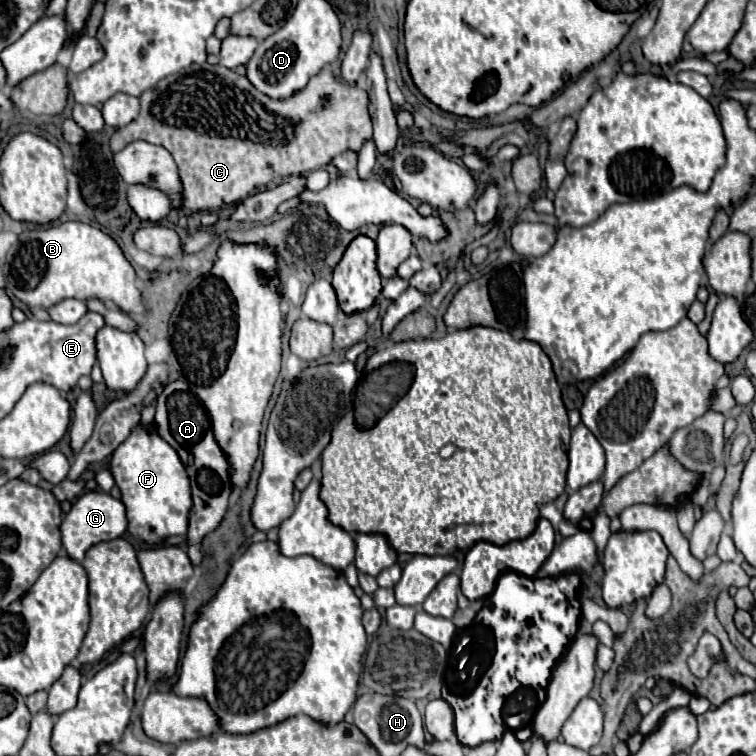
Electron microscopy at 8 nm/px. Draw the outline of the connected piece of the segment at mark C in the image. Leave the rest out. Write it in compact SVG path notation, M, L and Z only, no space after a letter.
M191 66L163 78L155 88L141 94L141 112L125 128L117 128L111 136L111 150L123 150L135 140L145 140L163 146L175 160L181 180L183 212L217 210L221 206L237 204L253 194L259 186L273 184L289 174L305 174L327 166L335 156L351 150L359 152L363 140L373 132L367 112L367 92L359 86L345 86L333 78L329 66L313 76L307 86L289 98L275 100L261 94L247 76L239 76L223 66Z

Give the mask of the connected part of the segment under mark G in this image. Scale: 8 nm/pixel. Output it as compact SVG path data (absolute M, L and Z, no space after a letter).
M85 492L75 500L71 512L65 514L61 522L63 550L69 558L81 562L85 552L93 544L99 544L103 540L115 540L125 532L125 528L127 528L127 518L125 518L125 506L121 500L115 500L103 492Z

